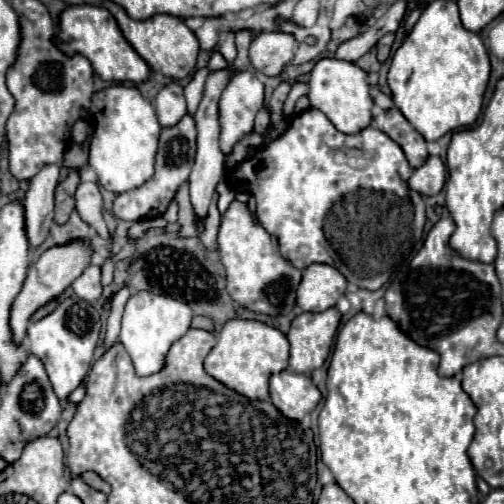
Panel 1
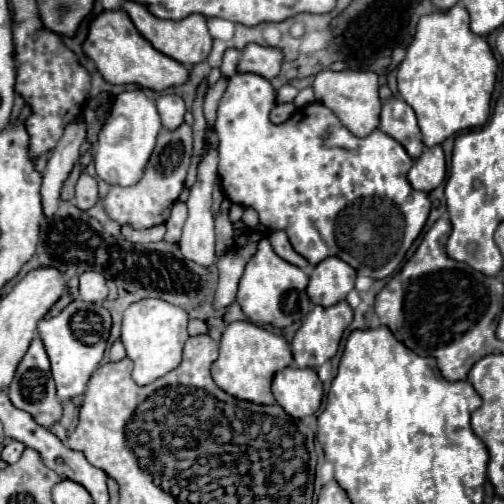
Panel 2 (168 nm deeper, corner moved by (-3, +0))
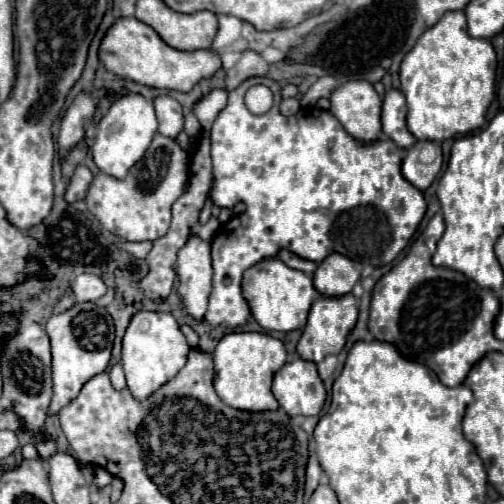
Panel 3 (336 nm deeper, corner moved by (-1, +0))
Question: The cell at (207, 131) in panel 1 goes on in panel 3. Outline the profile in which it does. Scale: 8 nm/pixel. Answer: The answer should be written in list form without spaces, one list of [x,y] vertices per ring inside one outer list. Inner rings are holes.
[[[189,237],[187,245],[179,251],[177,257],[177,275],[177,293],[183,301],[183,311],[191,315],[195,321],[203,321],[207,311],[207,299],[213,289],[209,241]]]

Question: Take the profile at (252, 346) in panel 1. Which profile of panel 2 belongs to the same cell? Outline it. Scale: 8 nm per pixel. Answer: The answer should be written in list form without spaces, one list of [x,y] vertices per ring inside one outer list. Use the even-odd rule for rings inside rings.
[[[235,321],[227,325],[219,343],[219,357],[211,365],[213,381],[237,399],[245,399],[251,403],[271,405],[275,403],[271,393],[273,375],[293,363],[291,347],[285,337],[275,335],[263,327],[257,327],[251,321]]]

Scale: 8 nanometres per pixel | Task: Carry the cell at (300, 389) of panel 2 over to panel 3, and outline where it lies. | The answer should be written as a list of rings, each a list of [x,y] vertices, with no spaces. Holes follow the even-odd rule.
[[[295,359],[285,363],[273,379],[273,395],[287,415],[317,415],[327,391],[311,361]]]

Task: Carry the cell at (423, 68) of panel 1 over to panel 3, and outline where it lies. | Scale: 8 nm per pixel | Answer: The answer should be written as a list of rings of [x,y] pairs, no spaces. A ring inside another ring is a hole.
[[[447,11],[437,25],[429,27],[417,45],[401,61],[401,91],[407,97],[407,127],[421,141],[445,141],[455,135],[465,135],[485,123],[485,113],[495,95],[495,49],[487,39],[475,39],[467,33],[467,19],[463,11]]]

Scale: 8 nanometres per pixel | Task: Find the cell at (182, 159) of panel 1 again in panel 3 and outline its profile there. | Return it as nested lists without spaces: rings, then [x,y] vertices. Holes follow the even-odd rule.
[[[155,135],[143,159],[131,167],[127,177],[115,179],[107,173],[97,173],[85,195],[87,209],[113,235],[125,241],[155,241],[163,237],[171,223],[171,205],[183,195],[187,185],[187,153],[175,139]]]

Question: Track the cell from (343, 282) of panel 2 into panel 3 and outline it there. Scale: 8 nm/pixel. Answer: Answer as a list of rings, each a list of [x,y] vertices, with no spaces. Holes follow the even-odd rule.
[[[329,255],[317,267],[313,275],[313,283],[321,295],[341,297],[351,293],[359,277],[361,277],[361,263],[355,263],[345,255]]]

